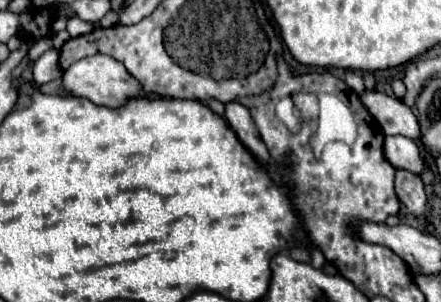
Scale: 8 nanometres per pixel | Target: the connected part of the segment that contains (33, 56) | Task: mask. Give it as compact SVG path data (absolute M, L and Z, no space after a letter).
M43 37L43 39L39 39L31 49L29 49L29 63L35 63L45 51L49 51L49 49L53 49L53 43L51 43L51 37Z

